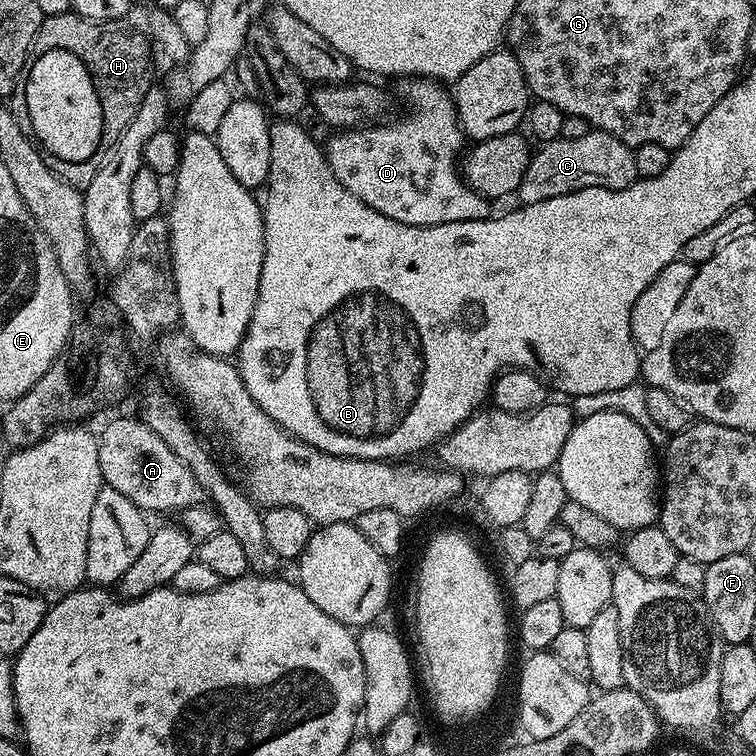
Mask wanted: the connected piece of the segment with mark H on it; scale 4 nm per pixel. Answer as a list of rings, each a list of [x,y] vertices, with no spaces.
[[[69,10],[44,18],[38,26],[38,34],[34,34],[31,55],[37,57],[49,52],[54,47],[52,36],[60,36],[58,46],[77,56],[86,66],[94,82],[94,90],[100,93],[101,149],[114,146],[114,142],[118,142],[126,126],[130,126],[134,114],[138,114],[138,106],[150,87],[148,71],[152,68],[154,48],[148,36],[141,29],[139,32],[138,29],[131,28],[124,20],[82,18],[77,12]]]

